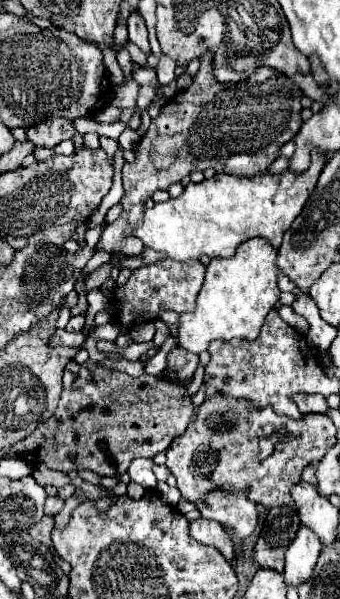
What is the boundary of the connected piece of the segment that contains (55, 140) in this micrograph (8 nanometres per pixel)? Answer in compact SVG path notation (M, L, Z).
M68 118L46 120L46 122L40 122L26 130L28 140L34 146L44 146L44 148L54 148L62 140L72 140L76 134L78 132L76 132L72 120L68 120Z

